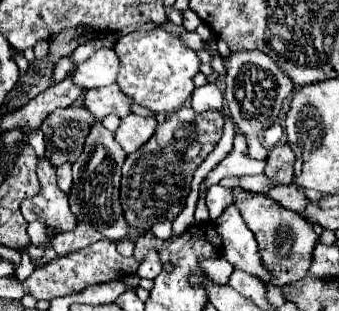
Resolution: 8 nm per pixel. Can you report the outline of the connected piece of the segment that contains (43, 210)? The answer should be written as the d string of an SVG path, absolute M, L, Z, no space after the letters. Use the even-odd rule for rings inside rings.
M39 159L37 177L41 183L41 191L21 203L25 221L35 221L39 217L43 223L55 227L59 233L73 229L77 225L77 219L73 219L67 195L57 187L55 167L47 159Z

